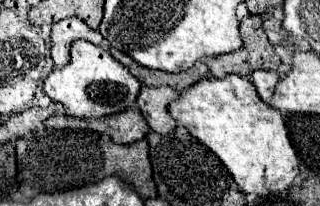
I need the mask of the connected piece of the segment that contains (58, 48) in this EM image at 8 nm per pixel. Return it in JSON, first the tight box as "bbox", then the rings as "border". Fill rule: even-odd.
{"bbox":[51,17,103,67],"border":[[[69,17],[69,19],[63,19],[53,25],[51,59],[53,59],[55,67],[65,67],[69,63],[69,49],[71,49],[71,43],[77,39],[91,41],[93,45],[103,43],[101,33],[97,29],[89,29],[79,17]]]}

